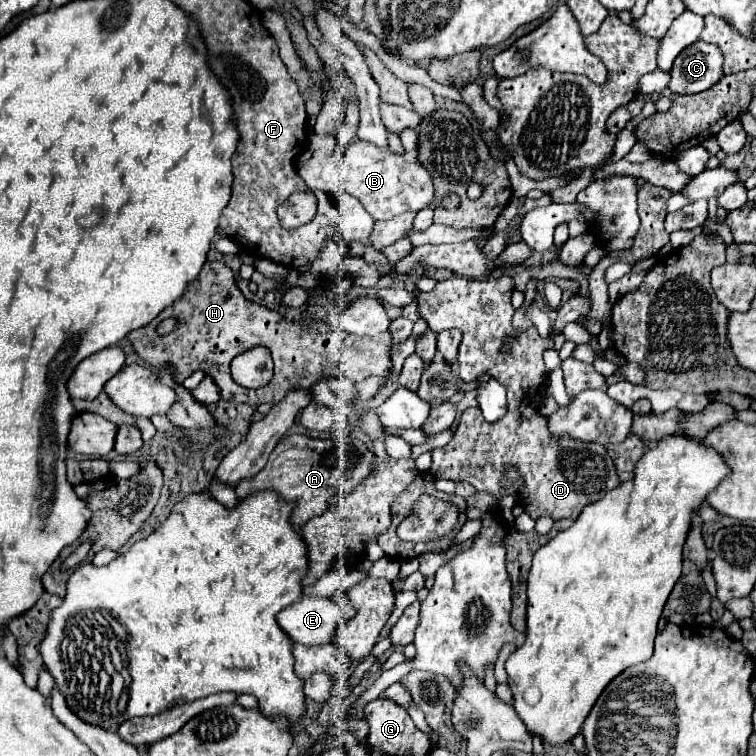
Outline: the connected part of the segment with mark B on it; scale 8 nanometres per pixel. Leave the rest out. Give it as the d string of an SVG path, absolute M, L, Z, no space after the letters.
M354 141L346 147L342 161L338 163L338 181L340 187L354 195L364 209L378 221L378 219L392 219L404 211L420 211L424 209L434 195L430 173L414 159L406 161L396 157L390 149L382 151L372 143Z

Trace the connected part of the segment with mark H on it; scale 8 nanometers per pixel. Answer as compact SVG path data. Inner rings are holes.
M206 261L198 279L190 285L186 295L178 303L164 309L144 329L130 331L126 337L132 343L134 351L140 355L140 359L144 359L146 363L154 367L172 363L176 369L174 379L178 383L182 383L192 371L198 369L214 379L214 383L220 387L220 395L224 401L248 403L252 407L258 407L262 403L274 405L282 401L288 391L308 389L322 377L344 376L350 381L364 381L376 375L382 381L388 381L392 373L390 331L382 331L376 337L362 337L362 343L358 343L356 347L342 347L342 355L330 355L330 349L334 351L338 339L334 339L334 331L328 323L310 318L301 323L286 321L278 315L278 311L244 299L242 291L236 285L232 269L224 261ZM170 317L176 319L176 329L168 335L158 335L158 325ZM254 345L264 345L272 351L274 377L266 387L246 389L232 379L230 361L238 353Z

